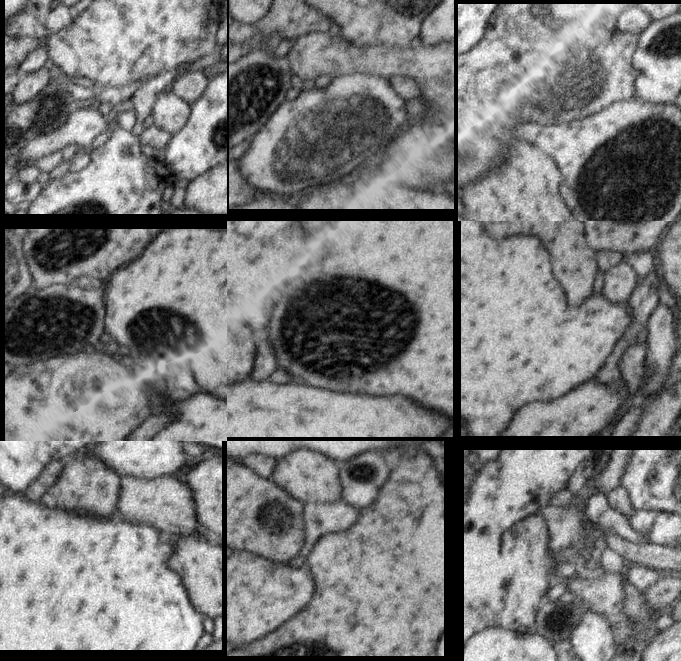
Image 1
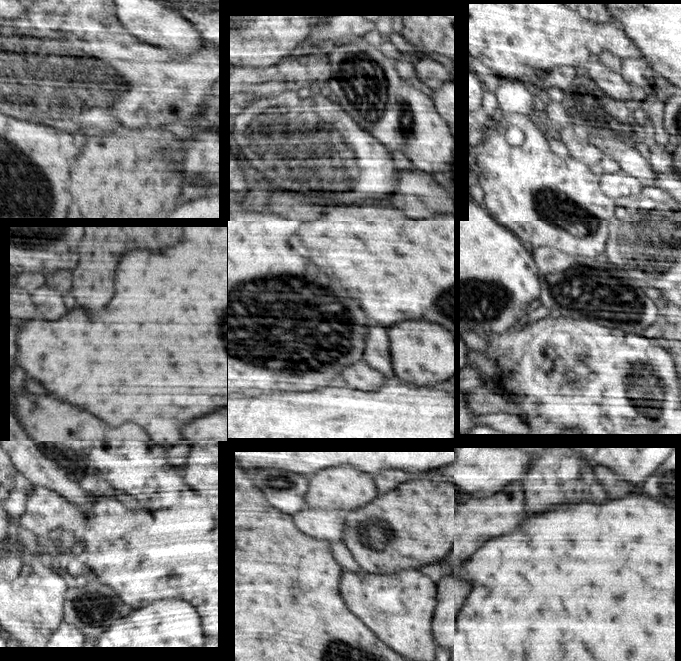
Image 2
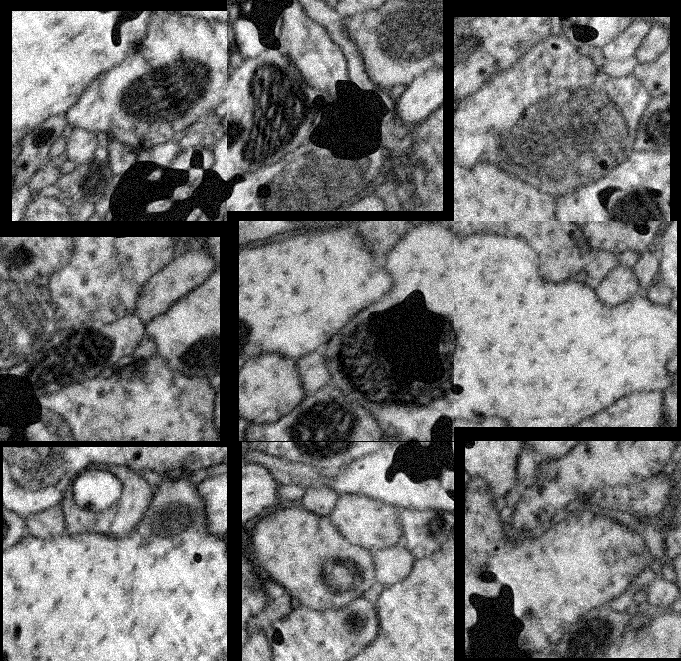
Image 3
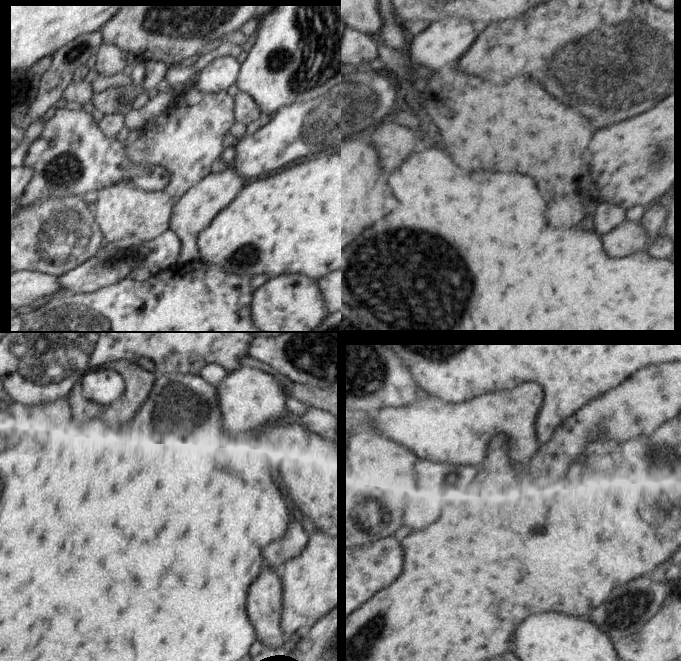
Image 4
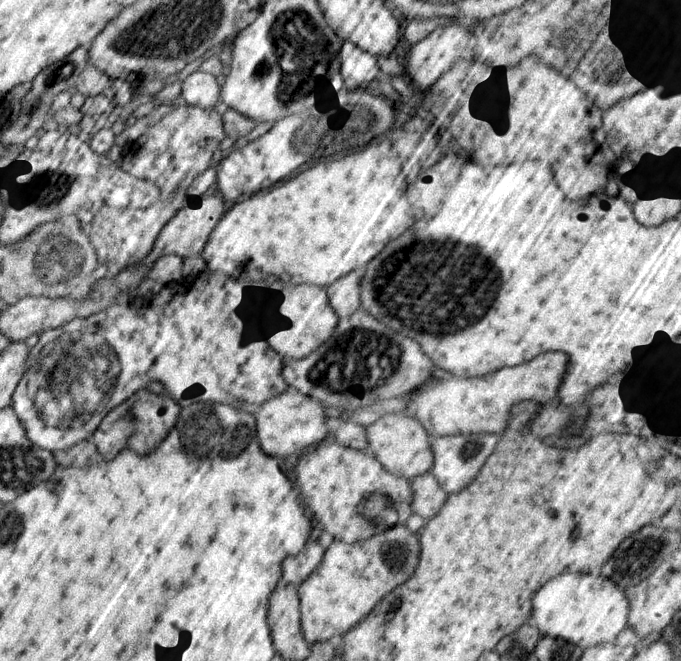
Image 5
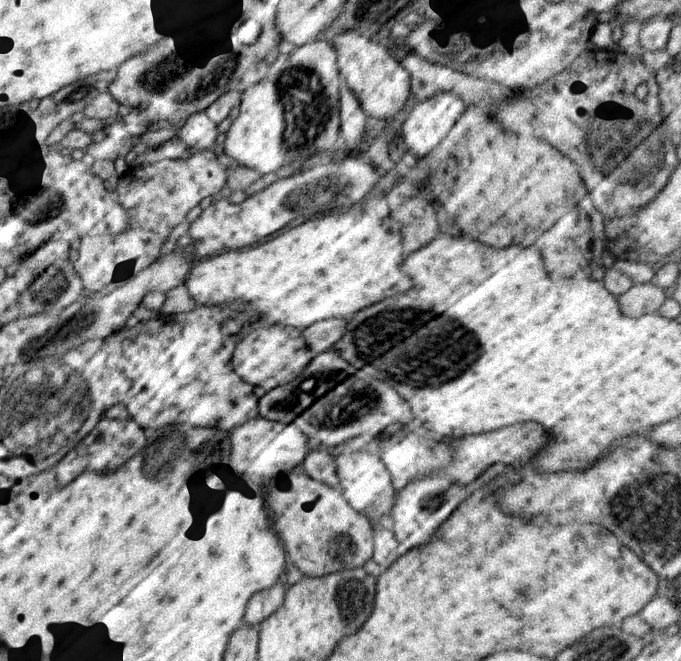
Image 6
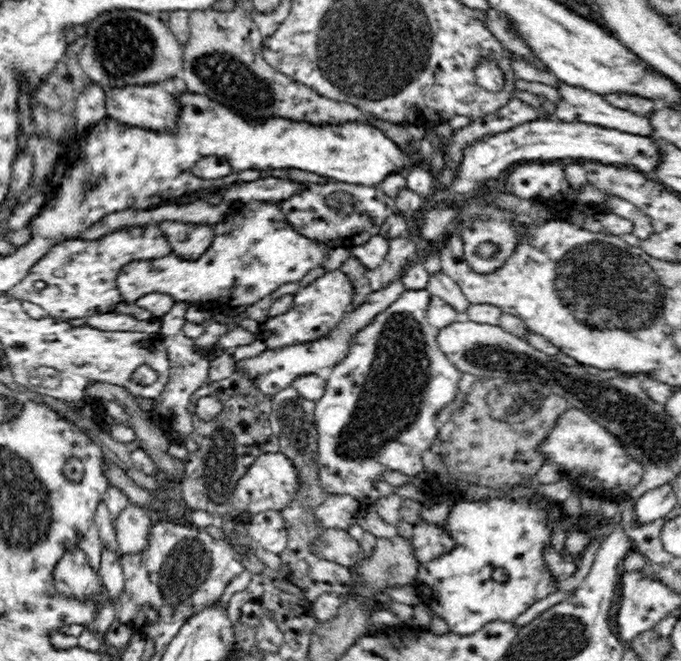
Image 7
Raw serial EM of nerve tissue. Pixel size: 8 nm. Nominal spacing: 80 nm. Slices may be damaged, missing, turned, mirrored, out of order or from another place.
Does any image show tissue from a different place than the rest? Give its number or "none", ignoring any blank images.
7

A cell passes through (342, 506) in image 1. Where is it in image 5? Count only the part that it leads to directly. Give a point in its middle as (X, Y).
(428, 497)

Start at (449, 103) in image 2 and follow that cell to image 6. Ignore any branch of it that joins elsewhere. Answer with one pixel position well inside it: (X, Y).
(199, 132)

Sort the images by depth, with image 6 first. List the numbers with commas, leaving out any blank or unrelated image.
6, 5, 4, 3, 2, 1

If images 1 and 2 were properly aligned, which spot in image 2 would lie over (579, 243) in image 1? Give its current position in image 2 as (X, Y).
(86, 268)

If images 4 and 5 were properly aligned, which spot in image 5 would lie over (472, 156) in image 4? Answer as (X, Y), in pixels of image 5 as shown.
(486, 155)

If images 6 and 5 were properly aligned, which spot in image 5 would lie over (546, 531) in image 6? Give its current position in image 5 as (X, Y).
(587, 450)

